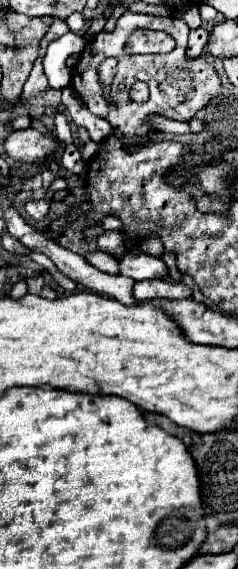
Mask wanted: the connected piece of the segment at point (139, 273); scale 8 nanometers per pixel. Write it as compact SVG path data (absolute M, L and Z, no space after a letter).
M124 252L122 258L118 258L122 276L128 276L132 280L152 280L152 278L164 278L168 268L160 258L148 256L148 254L132 254Z

